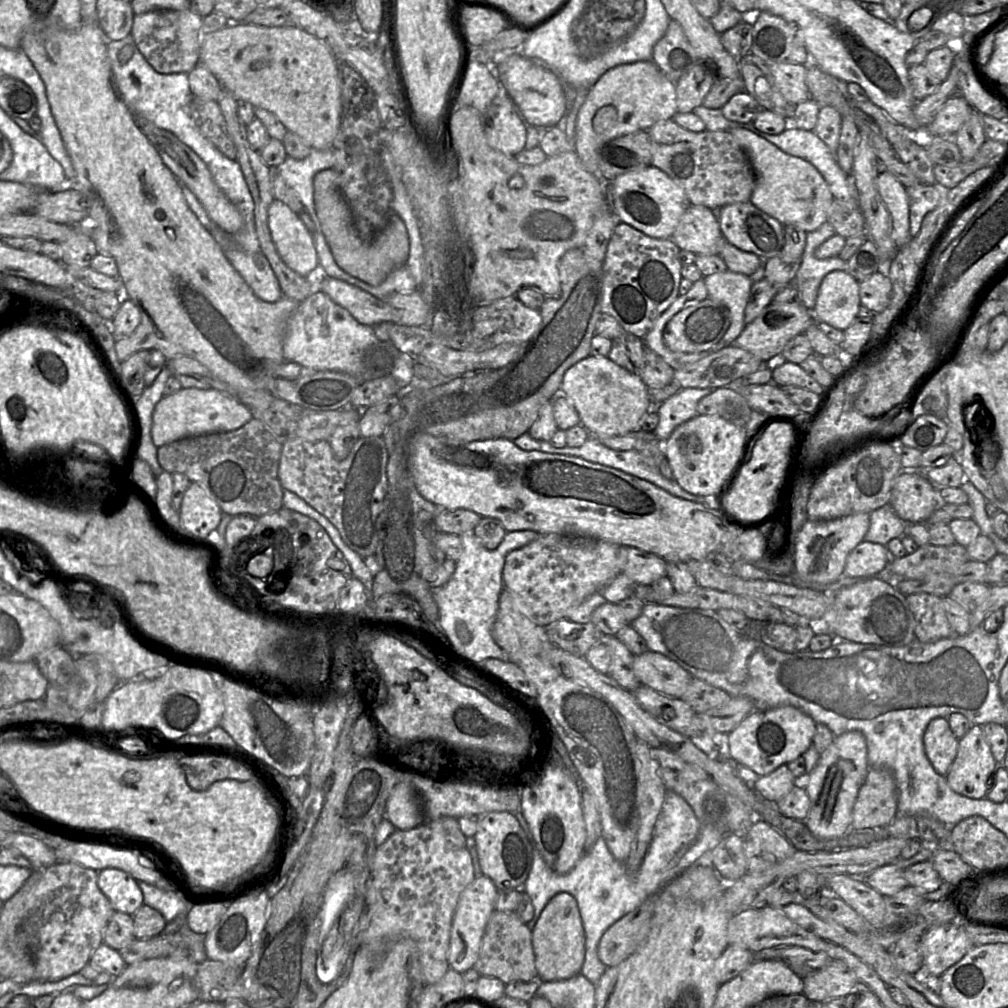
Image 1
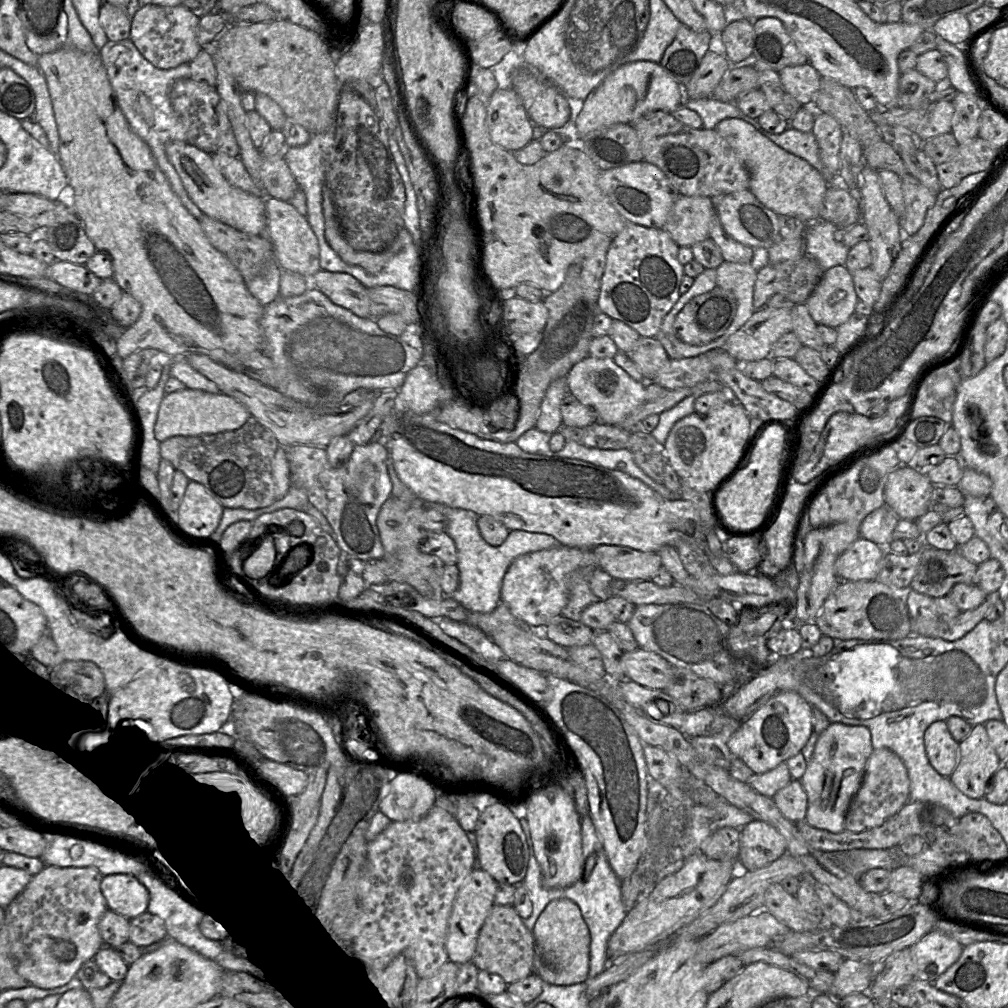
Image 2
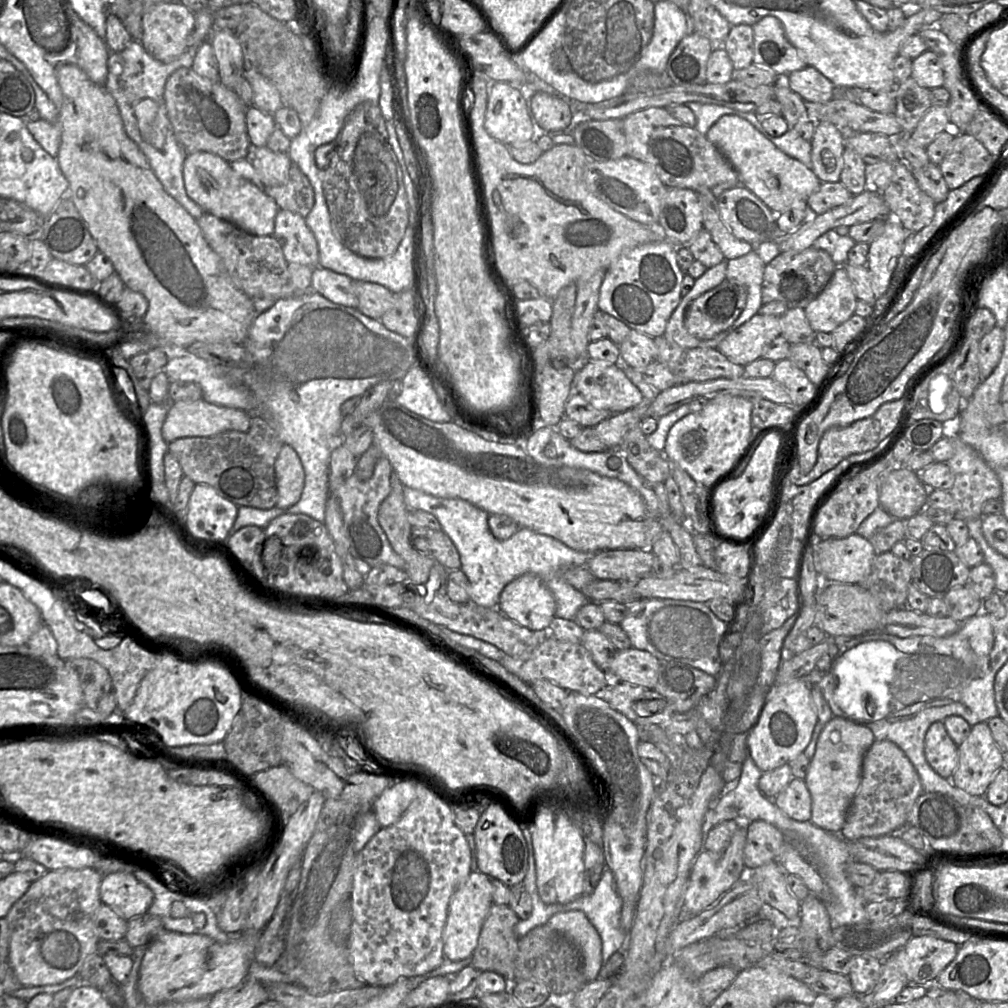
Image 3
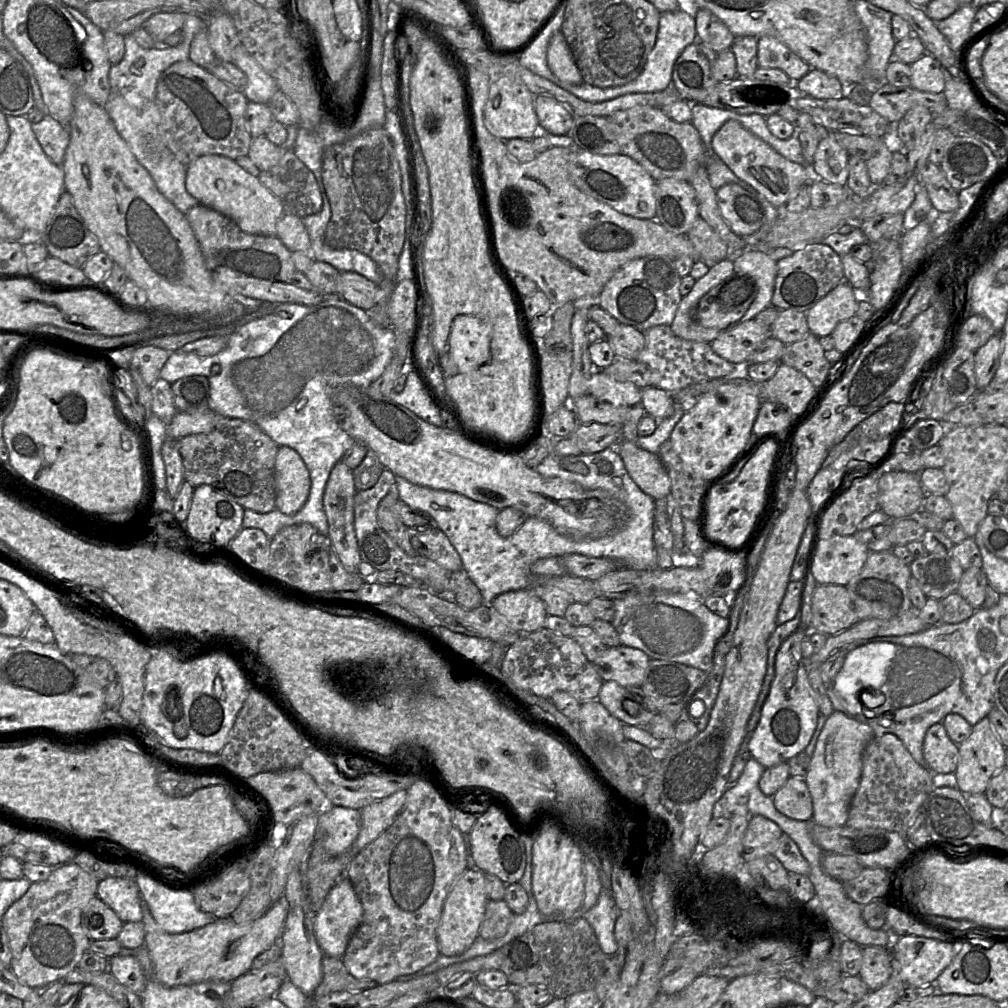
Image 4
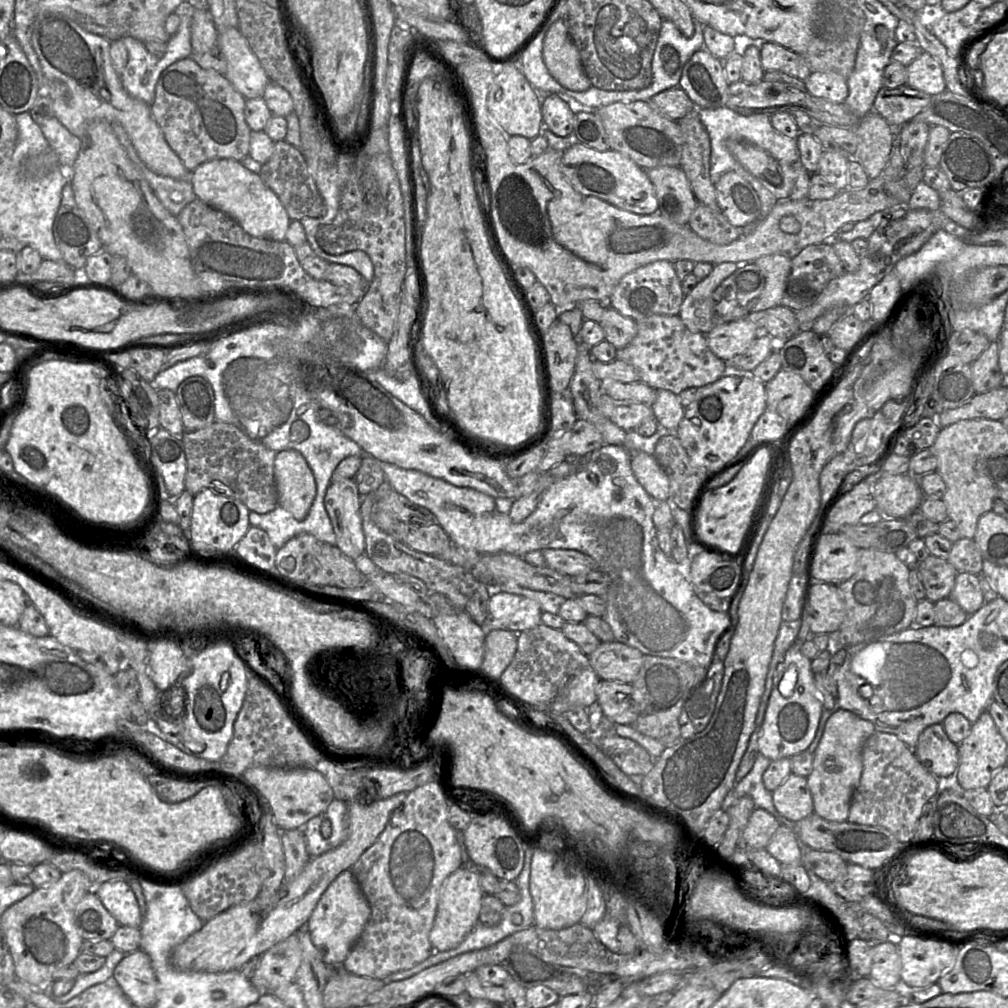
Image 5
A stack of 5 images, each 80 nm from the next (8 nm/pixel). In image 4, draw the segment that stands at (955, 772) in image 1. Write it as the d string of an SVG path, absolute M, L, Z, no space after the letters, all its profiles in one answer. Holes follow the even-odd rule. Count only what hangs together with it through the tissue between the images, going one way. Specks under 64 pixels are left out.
M988 717L972 727L970 736L958 745L958 750L959 762L955 770L957 788L965 795L984 794L992 776L1005 767L1006 753Z

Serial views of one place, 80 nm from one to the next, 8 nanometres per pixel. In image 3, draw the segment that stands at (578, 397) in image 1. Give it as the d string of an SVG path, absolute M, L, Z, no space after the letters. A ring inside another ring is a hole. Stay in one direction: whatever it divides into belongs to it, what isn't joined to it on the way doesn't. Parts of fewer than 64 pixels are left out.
M588 359L575 372L573 391L595 408L612 414L644 403L640 390L625 375L624 366L620 363Z

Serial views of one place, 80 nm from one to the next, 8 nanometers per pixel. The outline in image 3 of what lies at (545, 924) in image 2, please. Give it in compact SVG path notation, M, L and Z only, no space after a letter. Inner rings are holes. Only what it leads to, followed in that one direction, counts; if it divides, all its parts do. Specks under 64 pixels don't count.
M580 910L559 912L546 924L562 934L579 950L587 982L597 979L603 965L602 941L585 913Z

